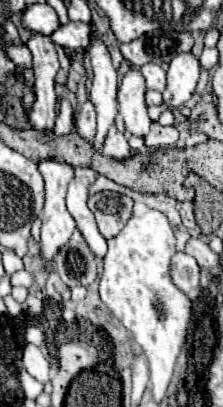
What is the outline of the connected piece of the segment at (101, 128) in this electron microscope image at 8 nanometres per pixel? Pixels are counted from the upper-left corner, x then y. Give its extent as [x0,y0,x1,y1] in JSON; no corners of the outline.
[88,31,118,133]

